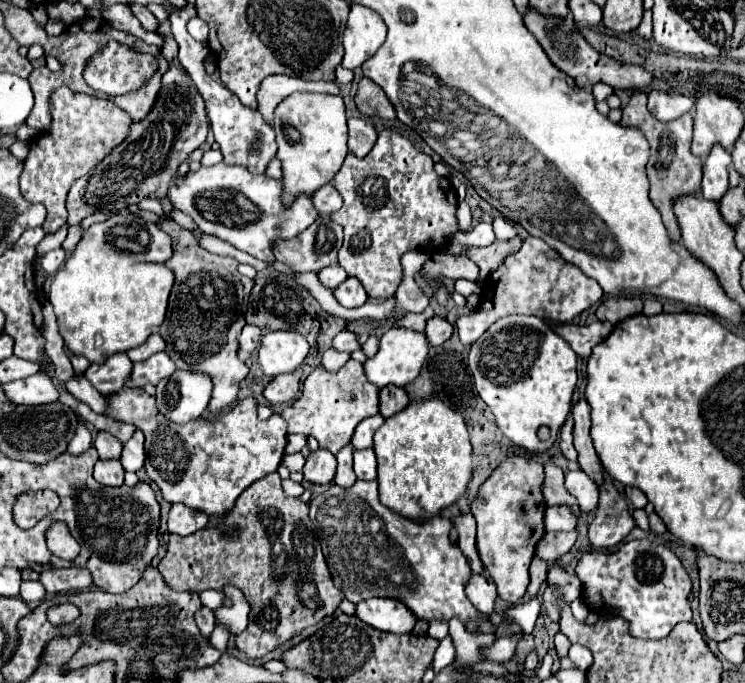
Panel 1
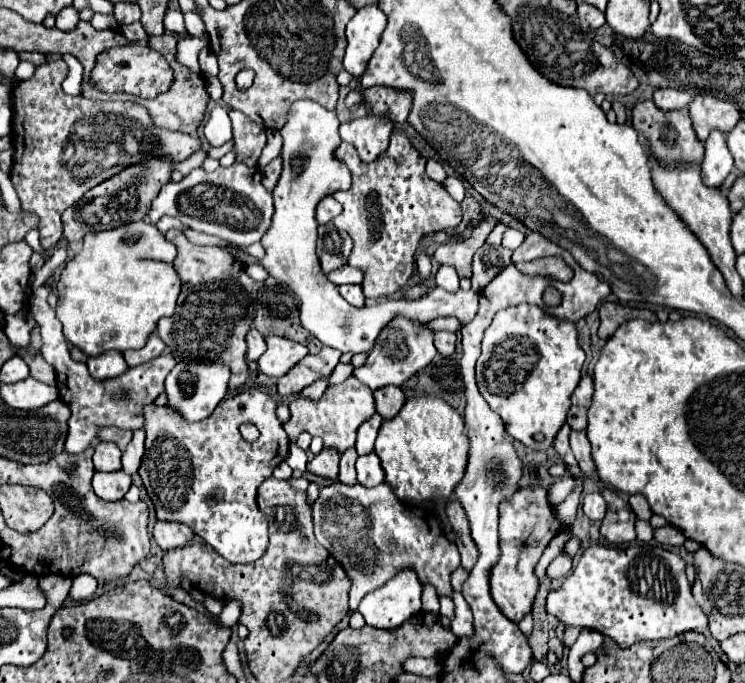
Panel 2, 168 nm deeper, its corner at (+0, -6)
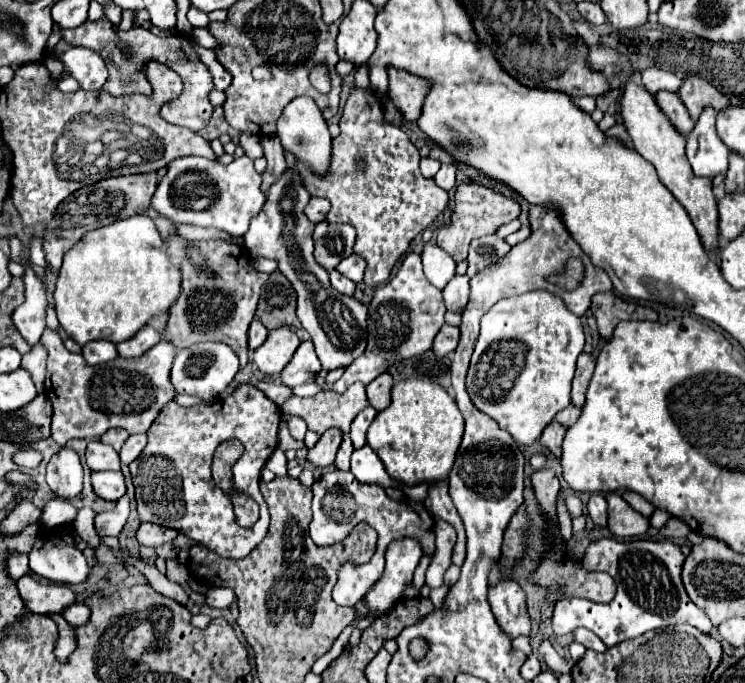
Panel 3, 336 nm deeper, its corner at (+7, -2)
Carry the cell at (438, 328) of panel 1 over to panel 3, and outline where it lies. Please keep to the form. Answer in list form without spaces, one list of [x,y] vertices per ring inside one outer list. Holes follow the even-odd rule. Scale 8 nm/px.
[[[444,324],[444,326],[440,328],[440,332],[436,334],[436,338],[434,338],[434,346],[432,346],[434,354],[436,354],[436,356],[446,356],[446,354],[450,354],[450,352],[458,346],[458,338],[460,338],[460,330],[458,330],[456,326]]]

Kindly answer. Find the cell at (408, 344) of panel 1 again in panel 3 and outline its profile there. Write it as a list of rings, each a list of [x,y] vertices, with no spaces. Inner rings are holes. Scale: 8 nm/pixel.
[[[408,252],[396,276],[392,276],[384,286],[380,286],[372,302],[368,304],[368,346],[364,354],[346,368],[338,382],[322,384],[318,390],[346,392],[346,388],[354,382],[370,384],[374,378],[384,374],[388,366],[424,354],[426,350],[430,350],[434,336],[444,324],[444,312],[446,308],[442,302],[442,294],[426,280],[422,272],[420,254]]]

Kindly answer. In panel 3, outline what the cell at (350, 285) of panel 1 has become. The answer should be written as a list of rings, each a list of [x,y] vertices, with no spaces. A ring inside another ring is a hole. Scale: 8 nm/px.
[[[336,270],[330,272],[330,282],[332,286],[340,292],[340,294],[346,294],[346,296],[354,296],[354,290],[356,290],[356,284],[348,278],[344,278],[342,274],[338,274]]]

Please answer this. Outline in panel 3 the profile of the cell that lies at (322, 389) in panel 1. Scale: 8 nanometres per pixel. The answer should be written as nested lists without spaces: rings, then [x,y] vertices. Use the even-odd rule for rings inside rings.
[[[356,382],[356,384],[352,384],[344,394],[318,392],[318,394],[312,396],[312,398],[298,398],[298,396],[292,396],[292,398],[290,398],[288,402],[284,402],[280,408],[282,408],[282,412],[286,412],[286,414],[300,416],[300,418],[308,424],[308,430],[312,430],[312,432],[316,432],[318,436],[322,436],[328,428],[340,428],[342,434],[348,434],[352,420],[354,420],[356,414],[358,414],[360,410],[364,410],[366,406],[368,406],[368,400],[366,400],[364,384]]]

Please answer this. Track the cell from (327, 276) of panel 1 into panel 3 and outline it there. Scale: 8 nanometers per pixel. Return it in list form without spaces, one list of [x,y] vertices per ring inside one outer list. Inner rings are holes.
[[[352,254],[352,256],[344,258],[344,260],[336,266],[336,270],[338,270],[342,276],[350,278],[350,280],[352,280],[352,282],[356,282],[356,284],[358,284],[358,282],[362,282],[364,268],[366,268],[364,258],[362,258],[362,256],[356,256],[356,254]]]

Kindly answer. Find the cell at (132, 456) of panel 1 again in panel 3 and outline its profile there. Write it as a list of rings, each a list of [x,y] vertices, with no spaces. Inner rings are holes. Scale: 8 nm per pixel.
[[[134,434],[134,436],[130,436],[124,442],[122,450],[120,450],[122,464],[130,464],[132,460],[136,460],[138,454],[144,450],[144,446],[146,446],[146,434]]]

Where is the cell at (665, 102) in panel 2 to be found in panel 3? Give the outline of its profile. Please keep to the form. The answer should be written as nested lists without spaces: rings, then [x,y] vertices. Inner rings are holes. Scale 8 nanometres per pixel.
[[[648,68],[642,72],[642,84],[644,88],[650,90],[650,94],[656,94],[660,90],[668,90],[668,92],[678,92],[682,80],[668,72],[668,70],[660,70],[660,68]]]

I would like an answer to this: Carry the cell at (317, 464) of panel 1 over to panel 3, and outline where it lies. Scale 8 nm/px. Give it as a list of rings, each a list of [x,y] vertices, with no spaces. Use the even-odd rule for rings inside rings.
[[[336,428],[326,430],[324,436],[320,436],[320,440],[316,442],[316,446],[308,450],[308,462],[314,466],[320,466],[320,468],[332,466],[336,452],[340,448],[340,442],[342,442],[340,430],[336,430]]]

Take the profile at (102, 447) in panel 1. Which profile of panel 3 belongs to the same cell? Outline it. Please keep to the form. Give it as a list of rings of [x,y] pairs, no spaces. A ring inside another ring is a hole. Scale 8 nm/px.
[[[100,440],[88,442],[86,464],[90,470],[120,470],[118,452],[112,446],[102,444]]]

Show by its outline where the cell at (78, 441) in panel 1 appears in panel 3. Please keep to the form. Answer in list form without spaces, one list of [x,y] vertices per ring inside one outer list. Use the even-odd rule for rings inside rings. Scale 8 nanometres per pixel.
[[[163,312],[149,321],[149,325],[161,333],[162,342],[152,346],[148,354],[132,360],[116,358],[98,366],[88,366],[82,354],[68,352],[56,330],[44,330],[38,344],[44,346],[48,352],[44,394],[54,406],[52,440],[56,444],[64,446],[72,438],[96,440],[110,428],[124,428],[130,434],[140,434],[150,428],[160,408],[176,396],[170,384],[174,348],[164,340],[167,321],[168,312]]]

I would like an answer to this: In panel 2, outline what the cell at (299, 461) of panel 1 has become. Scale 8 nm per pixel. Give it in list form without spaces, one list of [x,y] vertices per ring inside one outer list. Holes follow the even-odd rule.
[[[291,444],[291,448],[289,448],[289,456],[287,456],[287,464],[289,464],[293,470],[306,470],[306,452],[299,450],[295,444]]]

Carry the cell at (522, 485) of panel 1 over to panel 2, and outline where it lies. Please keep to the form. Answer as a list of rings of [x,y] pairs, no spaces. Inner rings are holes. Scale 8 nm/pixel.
[[[541,486],[521,488],[511,502],[503,502],[501,518],[499,518],[499,546],[501,558],[491,570],[491,594],[499,610],[515,624],[523,620],[533,608],[533,600],[539,588],[539,580],[535,576],[535,566],[551,542],[551,538],[561,530],[559,518],[553,512],[551,502],[547,500],[547,490]]]

